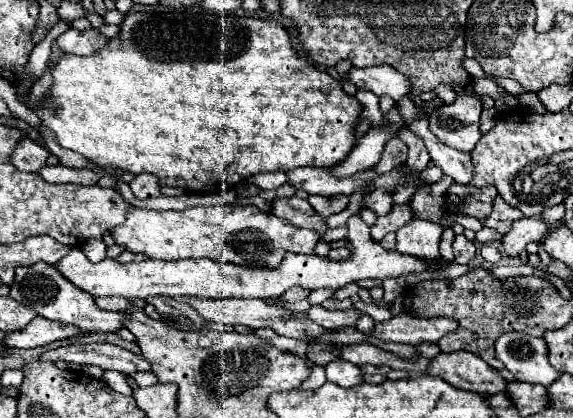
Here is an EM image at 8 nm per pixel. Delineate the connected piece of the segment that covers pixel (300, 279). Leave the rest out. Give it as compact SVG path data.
M354 214L348 218L348 236L352 248L352 256L342 262L334 262L320 256L304 256L304 254L286 254L284 262L276 268L250 268L250 266L226 266L212 260L178 260L178 262L164 262L146 258L144 262L130 262L120 264L112 258L106 258L98 264L92 264L80 248L74 248L64 256L60 262L56 262L56 270L68 278L76 288L98 296L122 296L126 300L136 298L148 298L148 296L168 296L170 298L276 298L284 294L292 286L304 286L310 290L318 288L344 288L350 282L362 280L362 278L398 278L408 272L424 272L424 270L438 270L444 266L444 262L436 262L436 266L420 266L416 258L400 256L396 252L386 252L380 244L370 240L370 226L364 224L364 220Z

